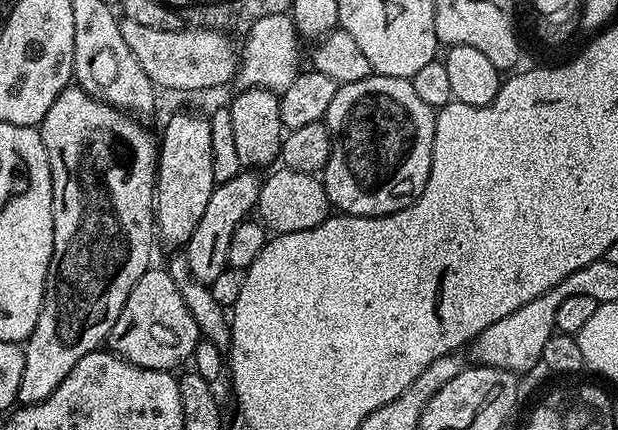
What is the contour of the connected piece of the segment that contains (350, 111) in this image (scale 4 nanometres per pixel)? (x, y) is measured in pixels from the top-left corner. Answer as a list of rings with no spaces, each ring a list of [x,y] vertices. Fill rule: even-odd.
[[[371,75],[356,83],[339,85],[324,118],[330,132],[330,154],[320,174],[331,206],[352,217],[383,217],[412,204],[424,191],[424,183],[428,183],[435,116],[435,110],[416,95],[413,80],[405,77]]]

